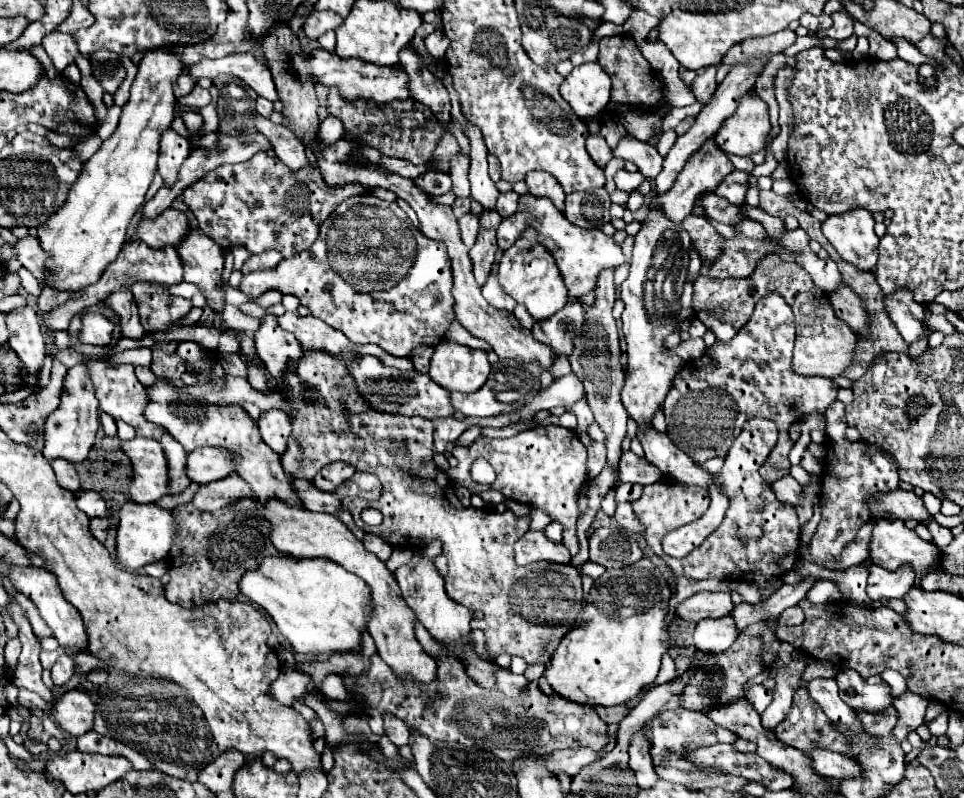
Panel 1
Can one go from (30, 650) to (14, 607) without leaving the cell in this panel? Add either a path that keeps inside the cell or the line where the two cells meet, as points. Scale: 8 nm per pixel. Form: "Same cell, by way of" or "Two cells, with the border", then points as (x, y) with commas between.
Same cell, by way of (29, 645)

